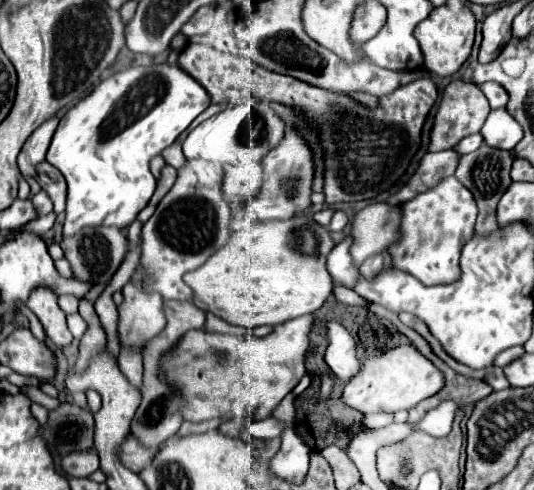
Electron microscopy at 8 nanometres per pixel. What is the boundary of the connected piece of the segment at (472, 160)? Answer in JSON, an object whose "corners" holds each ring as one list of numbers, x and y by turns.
{"corners":[[486,144,460,158,460,164,458,164,458,170,456,170,454,176,472,192,472,196,474,196,474,200,478,204,478,220,476,220,476,234,478,236,502,230,498,220,496,220,496,206,498,206,498,200,502,198,502,194,506,192,506,188,512,182,510,180,512,162,514,162,514,158,512,158,510,152,490,148]]}

